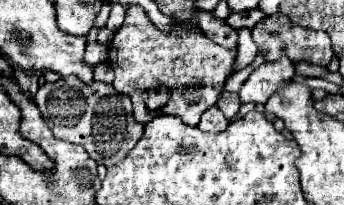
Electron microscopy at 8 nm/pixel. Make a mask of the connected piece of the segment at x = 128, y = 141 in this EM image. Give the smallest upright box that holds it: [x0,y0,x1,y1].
[34,76,144,168]

